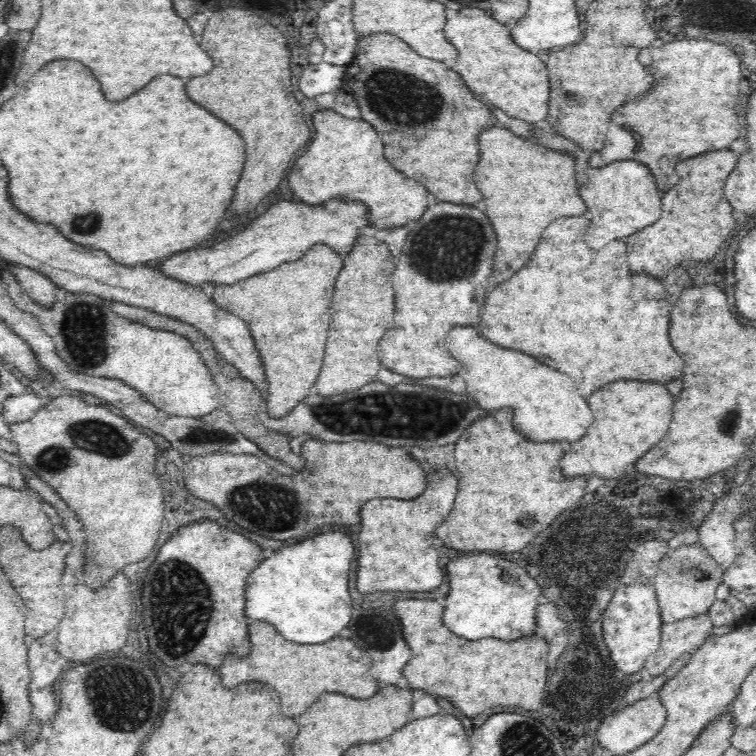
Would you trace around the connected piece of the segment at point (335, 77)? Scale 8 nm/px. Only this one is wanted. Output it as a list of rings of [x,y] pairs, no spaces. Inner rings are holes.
[[[328,62],[308,65],[299,79],[300,90],[305,97],[314,99],[319,94],[336,92],[342,88],[347,67]]]

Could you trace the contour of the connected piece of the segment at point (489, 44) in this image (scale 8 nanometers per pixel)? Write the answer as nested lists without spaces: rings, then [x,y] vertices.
[[[460,9],[458,14],[447,20],[445,24],[446,39],[458,49],[458,56],[454,62],[449,63],[449,67],[462,77],[470,91],[474,92],[476,96],[480,96],[480,100],[490,102],[514,118],[536,123],[546,119],[549,111],[551,86],[548,84],[548,70],[544,66],[545,60],[540,60],[538,56],[526,52],[512,42],[511,30],[511,25],[500,23],[484,9]]]

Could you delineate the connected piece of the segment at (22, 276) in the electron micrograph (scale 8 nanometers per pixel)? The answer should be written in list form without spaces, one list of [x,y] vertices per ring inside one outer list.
[[[16,264],[10,265],[10,271],[38,306],[42,305],[48,310],[55,303],[57,286],[43,274]]]

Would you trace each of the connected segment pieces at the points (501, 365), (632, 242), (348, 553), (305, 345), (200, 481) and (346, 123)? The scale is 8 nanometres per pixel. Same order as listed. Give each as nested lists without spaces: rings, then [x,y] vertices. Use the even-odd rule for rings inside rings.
[[[452,328],[446,348],[468,370],[463,372],[468,396],[489,412],[504,407],[513,409],[516,430],[528,436],[528,440],[558,440],[569,445],[580,440],[590,428],[592,412],[570,376],[540,364],[524,352],[500,348],[482,338],[474,328]]]
[[[718,150],[706,152],[702,156],[694,156],[676,166],[680,174],[680,182],[670,188],[662,198],[662,218],[628,236],[628,262],[632,272],[644,272],[648,276],[666,278],[672,268],[676,268],[684,260],[708,260],[712,258],[724,238],[734,228],[732,206],[722,194],[724,180],[736,168],[738,152]]]
[[[342,532],[320,534],[316,538],[304,540],[296,546],[280,548],[274,556],[266,558],[247,578],[246,606],[244,612],[249,620],[262,620],[274,624],[278,632],[295,644],[322,644],[336,638],[340,630],[350,624],[352,618],[352,598],[348,592],[348,578],[354,558],[354,544]]]
[[[314,244],[305,252],[300,260],[280,264],[262,274],[252,275],[231,285],[215,285],[213,300],[225,308],[227,312],[240,317],[256,340],[258,350],[264,358],[264,372],[268,381],[268,398],[266,408],[272,418],[280,418],[290,414],[297,404],[310,394],[316,394],[314,384],[322,368],[324,346],[328,338],[328,322],[330,322],[330,302],[332,302],[336,278],[342,270],[345,255],[337,253],[325,244]]]
[[[313,438],[302,444],[300,456],[304,459],[303,468],[296,476],[286,477],[253,454],[184,455],[182,478],[190,492],[214,502],[228,520],[274,540],[300,538],[300,532],[308,536],[314,526],[356,524],[368,500],[412,500],[428,484],[427,473],[406,447],[390,447],[373,440],[334,443]]]
[[[325,108],[315,111],[313,120],[316,134],[288,176],[298,200],[309,205],[324,204],[330,198],[360,201],[371,213],[368,226],[378,229],[416,222],[426,212],[429,192],[386,160],[384,142],[369,122],[346,118],[334,109]]]

